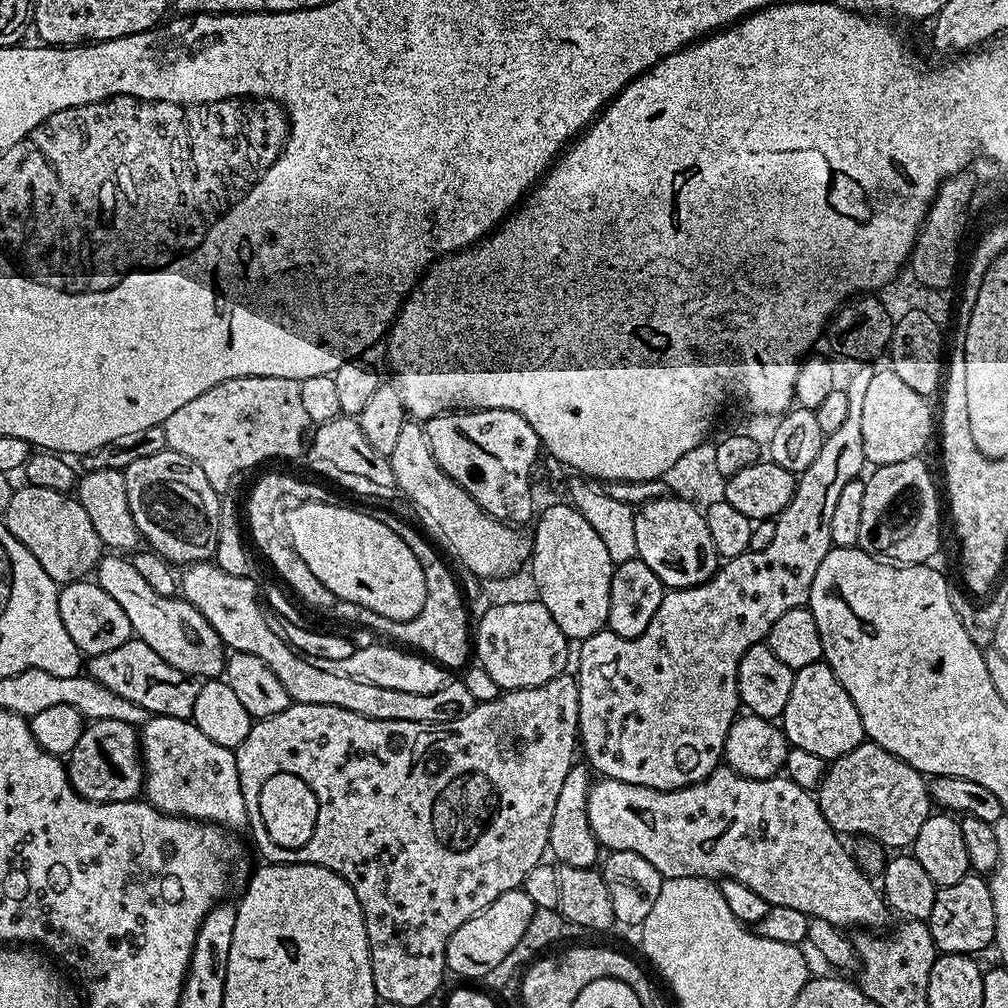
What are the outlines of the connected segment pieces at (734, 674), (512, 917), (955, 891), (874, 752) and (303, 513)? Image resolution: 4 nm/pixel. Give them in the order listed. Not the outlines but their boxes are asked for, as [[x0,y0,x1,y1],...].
[[578,366,873,792],[446,887,536,982],[926,874,996,954],[815,742,934,850],[286,502,426,621]]

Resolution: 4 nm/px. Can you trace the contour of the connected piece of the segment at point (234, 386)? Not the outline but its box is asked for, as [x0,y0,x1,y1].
[163,376,310,494]

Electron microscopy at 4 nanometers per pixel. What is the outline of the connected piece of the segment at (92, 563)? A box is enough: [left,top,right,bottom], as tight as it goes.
[2,483,106,586]

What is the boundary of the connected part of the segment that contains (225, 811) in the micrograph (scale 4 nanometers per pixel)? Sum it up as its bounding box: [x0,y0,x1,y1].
[138,716,247,830]

